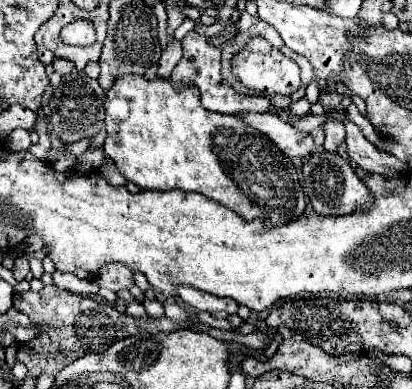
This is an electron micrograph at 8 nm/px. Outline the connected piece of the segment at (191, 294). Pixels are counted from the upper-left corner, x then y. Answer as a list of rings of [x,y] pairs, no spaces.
[[[178,286],[176,290],[178,290],[178,296],[186,304],[190,304],[192,308],[196,308],[198,312],[210,312],[210,314],[226,312],[226,314],[236,314],[236,310],[238,310],[238,304],[234,300],[226,300],[226,298],[220,298],[220,296],[214,296],[214,294],[196,290],[196,288],[188,288],[188,286]]]

